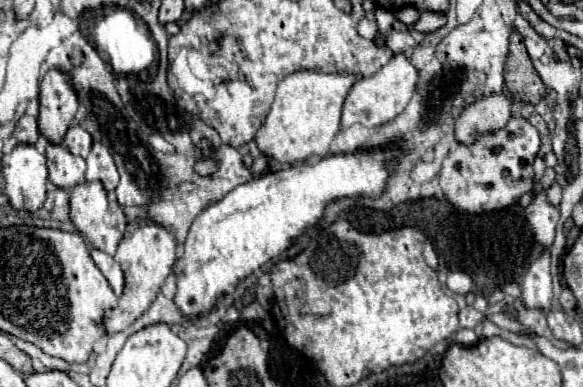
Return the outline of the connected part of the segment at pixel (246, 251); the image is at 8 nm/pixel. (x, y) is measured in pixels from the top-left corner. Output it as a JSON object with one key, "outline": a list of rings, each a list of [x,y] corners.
{"outline":[[[363,151],[351,155],[331,155],[311,163],[305,161],[239,185],[221,201],[209,205],[193,221],[185,241],[185,253],[175,265],[175,303],[181,313],[195,317],[211,311],[221,295],[231,293],[241,279],[269,259],[277,257],[307,227],[315,225],[329,201],[353,195],[379,197],[387,181],[385,159],[389,155],[389,151]]]}

